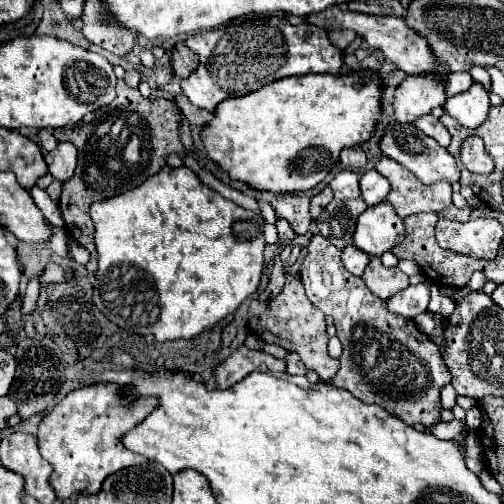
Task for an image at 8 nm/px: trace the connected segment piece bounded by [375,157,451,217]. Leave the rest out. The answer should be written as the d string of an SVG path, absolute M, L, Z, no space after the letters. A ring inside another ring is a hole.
M381 157L375 169L389 179L391 191L385 201L399 217L421 211L441 211L451 205L451 185L445 181L437 185L423 185L411 171L389 157Z

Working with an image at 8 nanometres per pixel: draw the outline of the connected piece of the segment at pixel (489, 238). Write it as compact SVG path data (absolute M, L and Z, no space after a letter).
M479 217L469 223L441 219L435 229L437 243L443 249L453 249L465 255L491 259L499 249L503 227L497 219Z

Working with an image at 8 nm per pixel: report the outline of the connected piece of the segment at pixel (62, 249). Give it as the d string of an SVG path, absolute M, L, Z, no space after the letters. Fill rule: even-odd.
M47 225L51 229L51 235L49 235L49 247L61 255L61 257L67 257L67 233L61 229L61 227L55 227L55 225Z

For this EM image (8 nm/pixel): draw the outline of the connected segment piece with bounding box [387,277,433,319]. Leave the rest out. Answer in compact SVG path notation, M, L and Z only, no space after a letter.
M425 277L425 281L421 281L417 285L409 285L407 289L393 295L387 301L387 307L391 311L395 311L397 315L413 319L415 315L419 315L419 313L423 313L427 309L429 297L431 297L431 285L433 285L431 279Z

